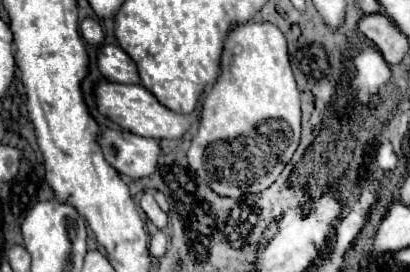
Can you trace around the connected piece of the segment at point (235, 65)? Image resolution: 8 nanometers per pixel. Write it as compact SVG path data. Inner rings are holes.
M235 22L231 24L219 62L219 76L211 90L207 90L203 100L201 122L191 148L187 152L189 166L221 196L239 198L243 194L253 194L269 188L285 164L291 160L299 146L301 134L301 110L299 110L299 90L291 72L287 56L285 34L271 22Z

